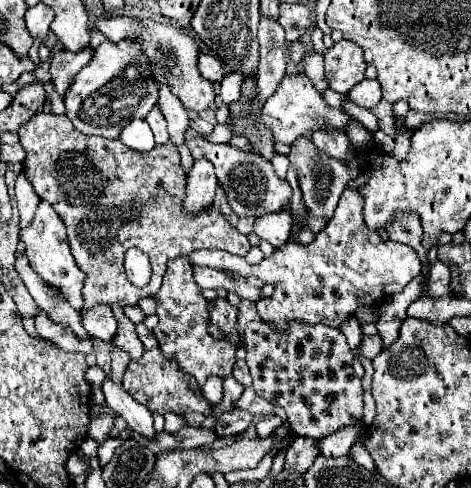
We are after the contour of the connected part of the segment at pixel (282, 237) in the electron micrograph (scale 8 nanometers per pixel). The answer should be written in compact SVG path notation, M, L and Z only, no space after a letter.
M279 211L273 215L261 215L261 219L255 219L253 231L259 235L259 239L269 241L273 247L281 247L289 243L291 215L287 211Z

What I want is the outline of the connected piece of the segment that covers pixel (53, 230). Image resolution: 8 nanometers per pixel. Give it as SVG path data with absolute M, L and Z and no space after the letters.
M41 201L35 213L33 223L21 231L21 241L25 243L25 255L31 263L31 267L49 283L59 287L59 291L65 295L65 299L69 301L71 307L81 309L83 307L83 281L85 281L85 273L81 273L81 269L77 267L71 251L69 251L69 243L67 243L67 235L65 235L65 225L61 223L59 215L55 213L55 209Z

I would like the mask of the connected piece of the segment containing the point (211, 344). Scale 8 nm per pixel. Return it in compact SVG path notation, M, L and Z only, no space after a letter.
M187 257L171 259L167 263L167 269L163 273L161 291L157 291L157 295L153 299L157 303L157 317L159 317L159 323L153 329L153 333L159 341L161 353L167 359L175 359L177 365L181 365L181 371L191 375L199 383L199 387L203 387L207 377L211 377L211 375L229 377L233 371L233 365L235 365L237 345L229 343L229 339L217 341L207 331L209 303L193 279L193 265L189 263Z

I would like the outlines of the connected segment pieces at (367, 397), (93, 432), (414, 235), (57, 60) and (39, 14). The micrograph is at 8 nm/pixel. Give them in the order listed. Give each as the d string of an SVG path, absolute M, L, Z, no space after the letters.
M364 391L363 393L363 401L363 419L365 424L369 426L376 416L376 403L371 393L367 391Z
M102 414L101 417L91 419L89 423L89 437L95 439L97 443L103 443L109 439L109 433L113 431L114 417L110 414Z
M397 215L397 219L391 223L391 227L387 229L391 241L401 241L409 247L413 247L421 259L423 271L429 271L429 259L427 259L427 249L421 245L421 223L417 215Z
M85 47L85 51L79 53L71 53L71 51L57 51L51 57L51 77L53 77L53 85L57 89L59 95L65 95L69 85L73 83L73 77L91 61L93 57L93 49Z
M39 3L35 7L29 7L27 13L25 13L25 23L27 23L29 35L33 39L43 39L45 41L51 21L53 21L53 11L51 11L51 7L47 7L43 3Z

